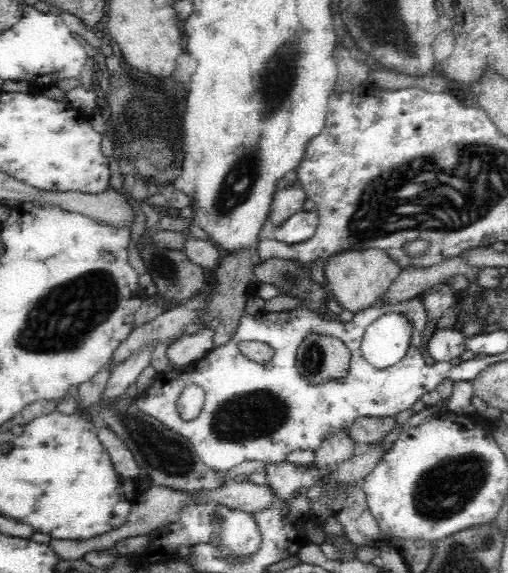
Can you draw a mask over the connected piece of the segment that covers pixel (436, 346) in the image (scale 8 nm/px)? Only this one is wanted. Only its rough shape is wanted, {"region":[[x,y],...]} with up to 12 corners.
{"region":[[444,325],[427,345],[431,359],[450,362],[466,351],[464,335]]}

